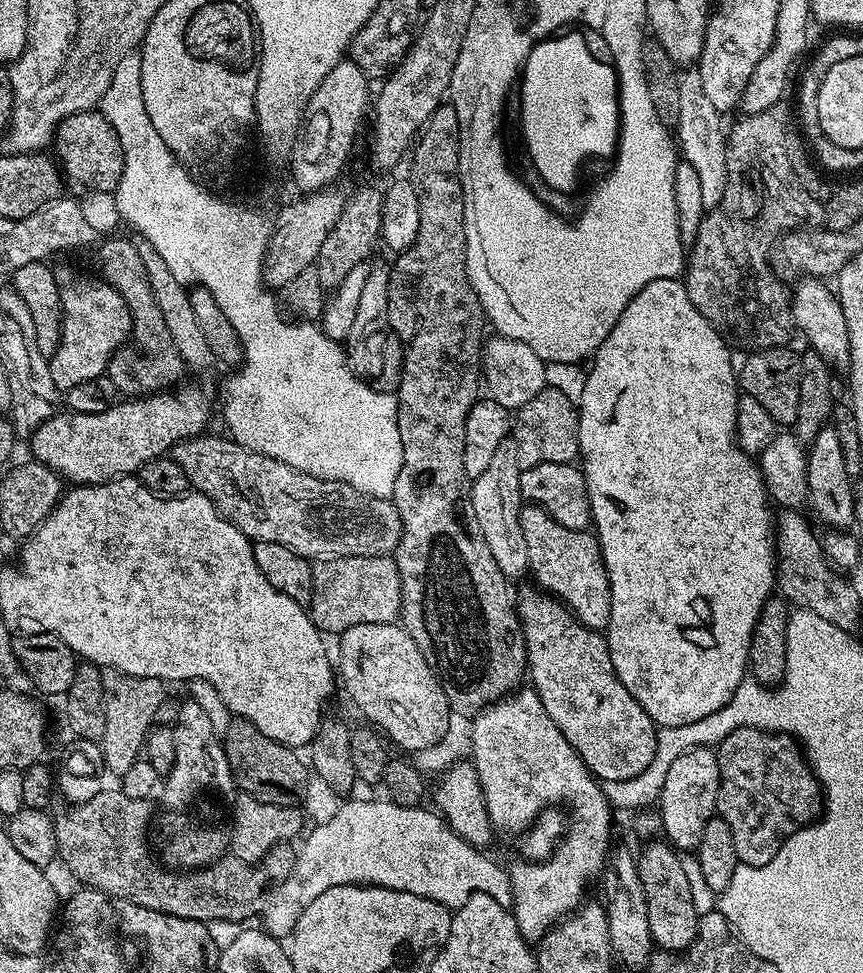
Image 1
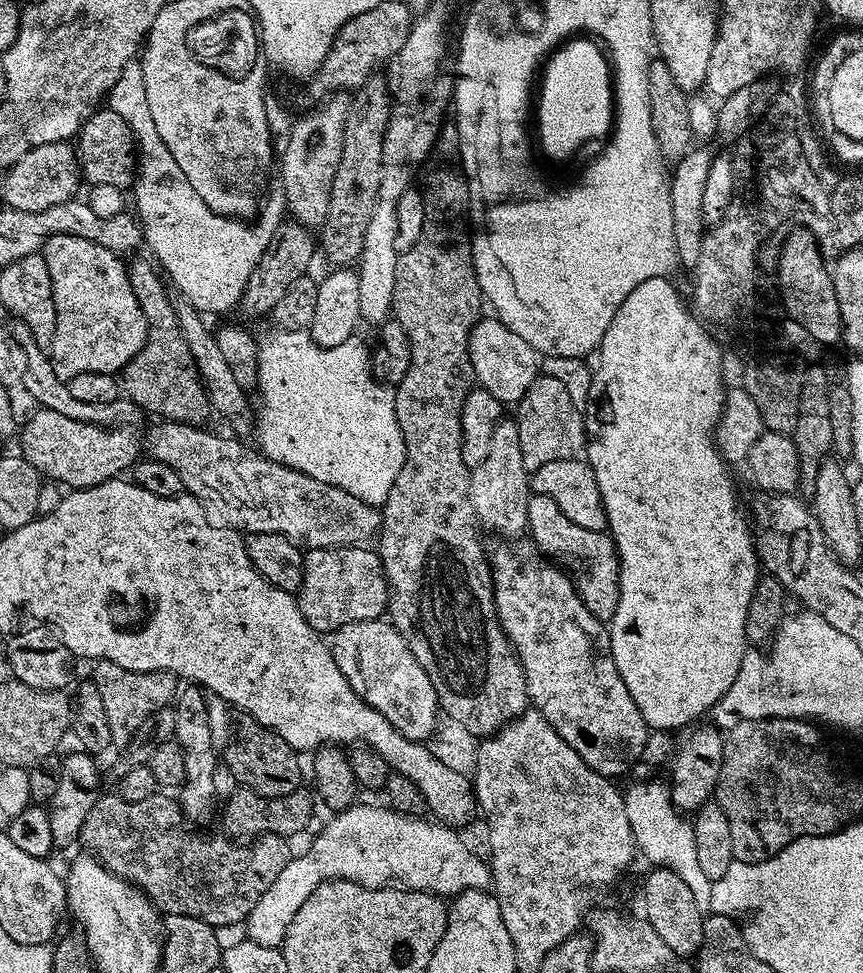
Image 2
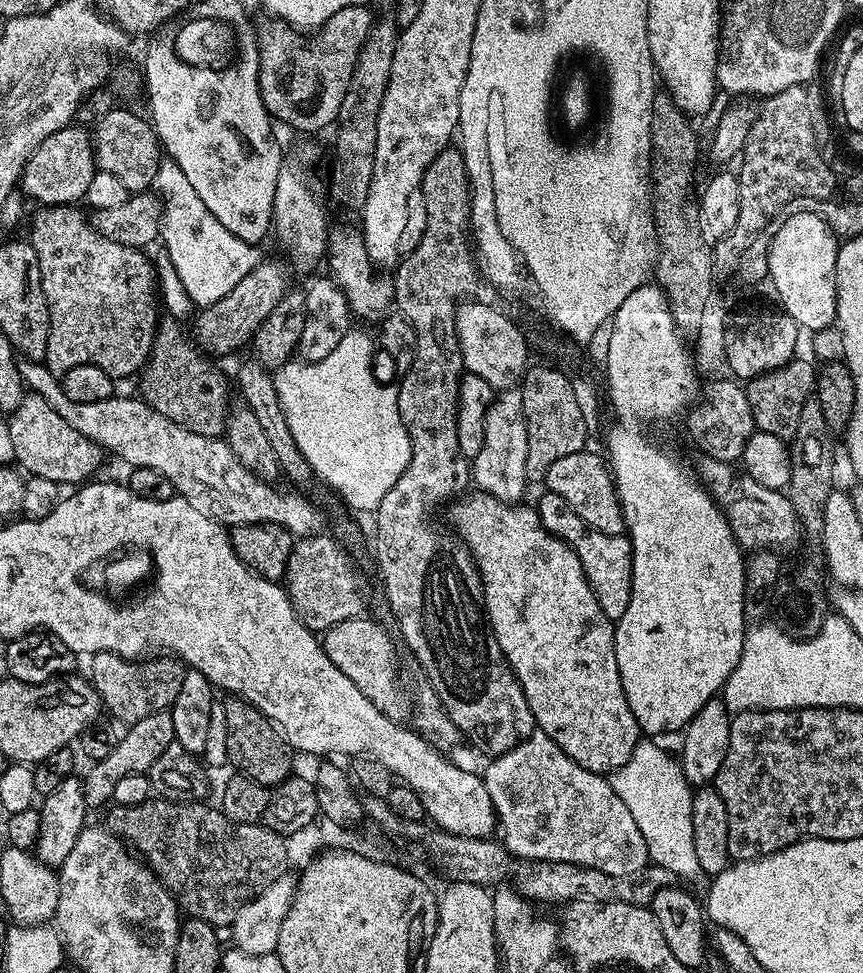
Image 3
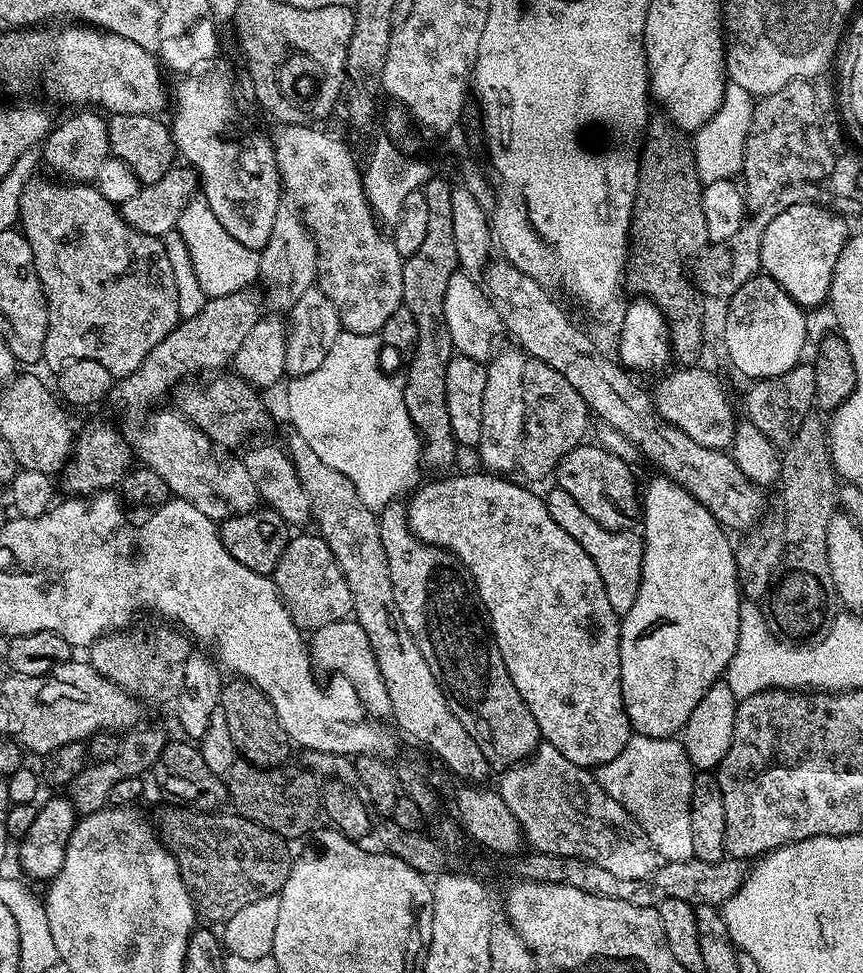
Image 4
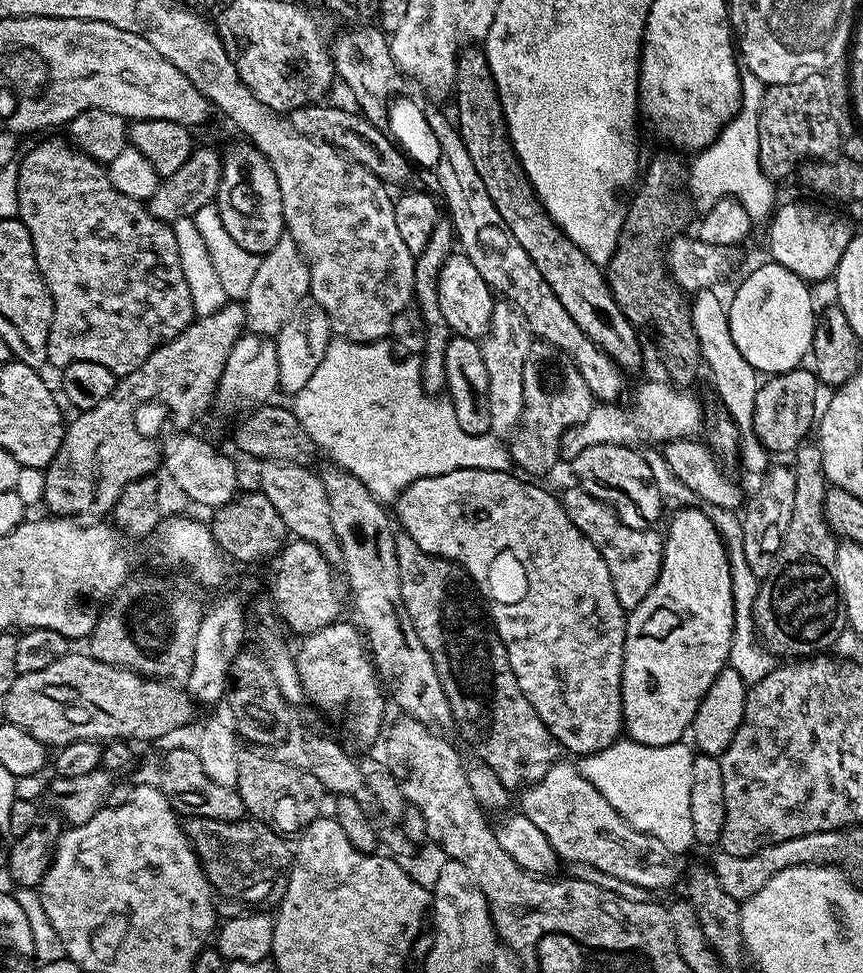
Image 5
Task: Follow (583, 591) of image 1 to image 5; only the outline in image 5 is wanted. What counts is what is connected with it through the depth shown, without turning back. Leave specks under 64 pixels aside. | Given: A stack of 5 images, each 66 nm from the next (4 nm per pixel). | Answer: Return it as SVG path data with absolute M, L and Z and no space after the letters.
M571 486L562 495L564 510L570 522L594 542L598 554L602 554L602 562L606 562L606 570L610 570L610 582L614 582L614 594L618 594L618 602L625 610L639 606L642 598L650 594L654 582L660 573L664 557L664 536L652 528L631 528L618 518L618 514L608 504L598 498L586 494L578 486Z

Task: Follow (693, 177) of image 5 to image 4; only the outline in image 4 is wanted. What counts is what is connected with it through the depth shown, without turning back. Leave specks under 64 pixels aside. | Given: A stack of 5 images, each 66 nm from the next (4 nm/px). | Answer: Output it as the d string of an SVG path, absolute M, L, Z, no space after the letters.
M725 83L722 104L711 116L710 121L704 123L693 135L693 152L695 154L695 166L703 183L712 183L718 180L729 180L735 177L745 167L744 143L750 130L754 100L750 92L742 90L737 84Z

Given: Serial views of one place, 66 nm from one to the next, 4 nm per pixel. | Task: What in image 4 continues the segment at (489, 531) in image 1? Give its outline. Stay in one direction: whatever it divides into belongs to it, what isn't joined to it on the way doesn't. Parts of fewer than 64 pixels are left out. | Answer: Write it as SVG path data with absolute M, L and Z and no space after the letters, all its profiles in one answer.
M517 347L497 351L487 367L485 397L482 398L482 433L476 447L479 463L492 474L508 474L519 465L524 434L525 418L525 366L527 357Z

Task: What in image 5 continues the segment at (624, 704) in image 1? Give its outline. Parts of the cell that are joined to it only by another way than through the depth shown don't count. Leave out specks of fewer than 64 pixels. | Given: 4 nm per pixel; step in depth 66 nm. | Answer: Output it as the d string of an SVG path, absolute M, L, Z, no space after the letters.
M467 468L418 478L396 497L394 520L404 527L403 535L414 538L426 554L454 562L466 573L482 597L486 615L510 658L518 690L526 694L526 702L534 706L557 745L573 752L576 758L583 758L606 750L622 736L626 610L618 602L618 594L614 594L614 582L610 582L610 570L606 570L602 554L570 522L563 503L539 488L539 483L510 473Z

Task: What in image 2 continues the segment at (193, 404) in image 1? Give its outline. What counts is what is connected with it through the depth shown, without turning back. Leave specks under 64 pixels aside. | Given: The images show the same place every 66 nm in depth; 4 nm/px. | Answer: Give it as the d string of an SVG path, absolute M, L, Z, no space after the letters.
M37 407L30 419L23 421L18 432L19 455L39 470L41 477L65 484L75 490L98 486L107 480L127 473L142 456L142 436L132 426L105 426L87 424L74 418L65 418L49 408Z

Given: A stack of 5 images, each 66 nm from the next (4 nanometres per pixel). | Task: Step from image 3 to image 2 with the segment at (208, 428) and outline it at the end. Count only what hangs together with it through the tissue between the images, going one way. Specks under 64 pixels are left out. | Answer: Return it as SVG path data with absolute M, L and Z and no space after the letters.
M136 260L128 264L130 286L134 290L134 298L138 298L142 306L142 314L146 314L148 333L142 350L138 350L138 354L134 354L134 358L130 358L130 362L124 367L122 392L137 409L144 411L145 408L146 411L160 416L156 418L177 424L200 426L205 423L208 412L210 413L208 390L200 380L194 358L186 346L186 338L182 338L176 307L173 301L168 301L169 289L153 261L148 260Z

